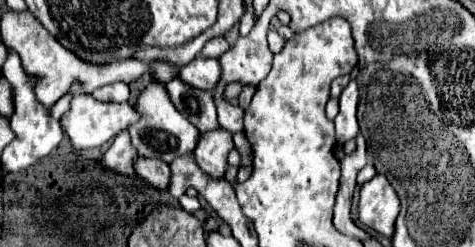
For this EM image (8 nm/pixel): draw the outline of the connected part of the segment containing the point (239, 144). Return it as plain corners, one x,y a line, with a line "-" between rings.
235,132
233,134
233,144
235,150
241,154
241,166
251,166
251,148
249,148
249,140
245,138
243,132

